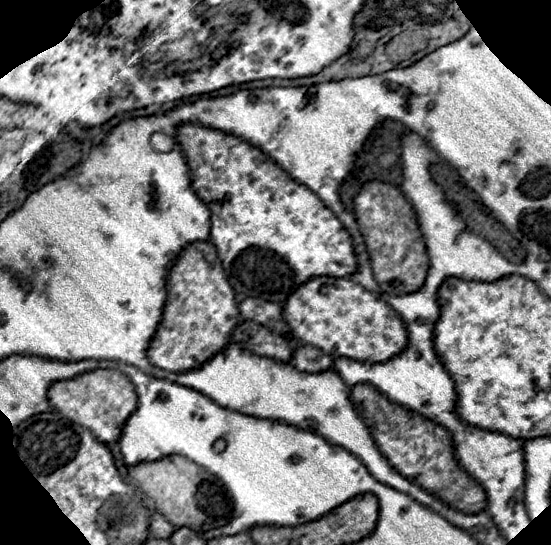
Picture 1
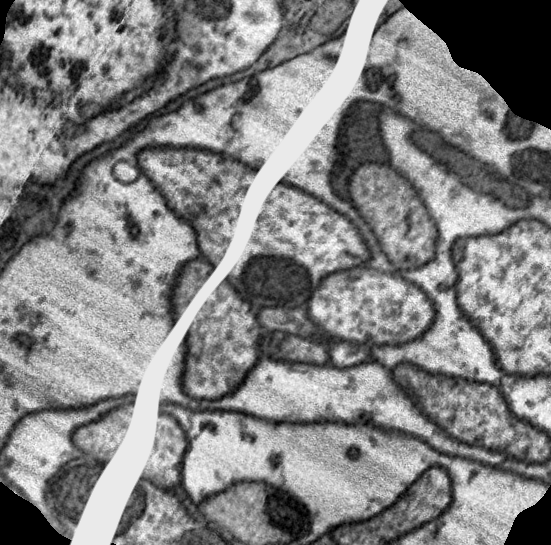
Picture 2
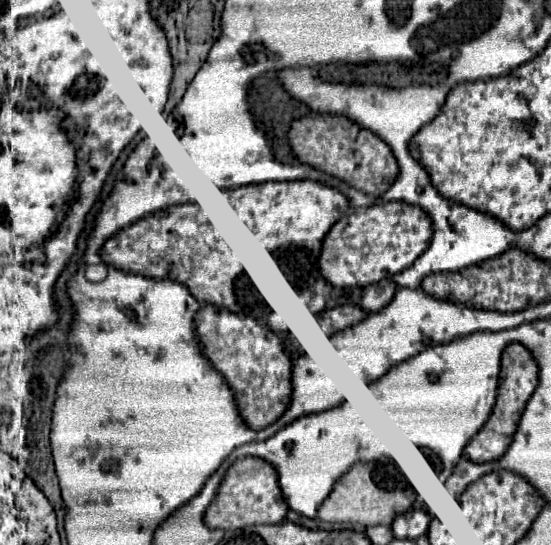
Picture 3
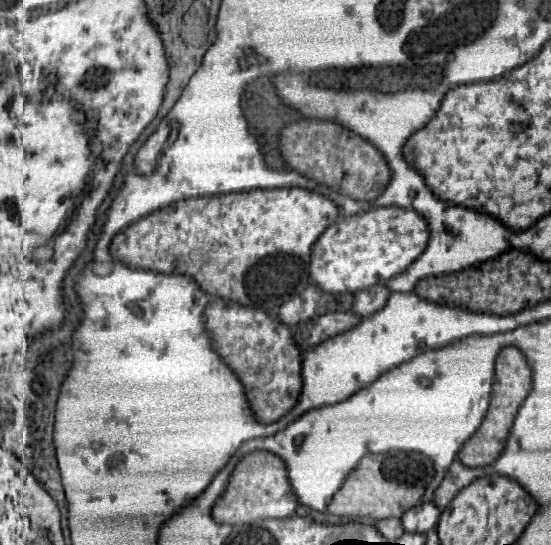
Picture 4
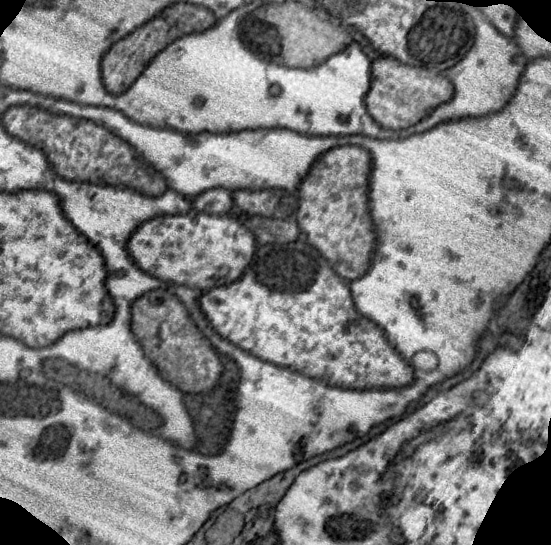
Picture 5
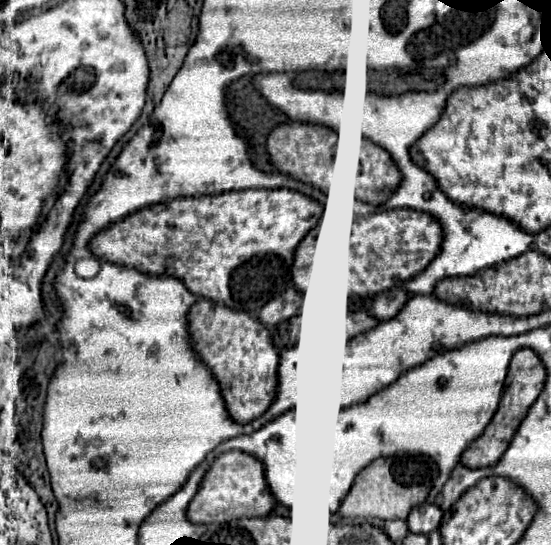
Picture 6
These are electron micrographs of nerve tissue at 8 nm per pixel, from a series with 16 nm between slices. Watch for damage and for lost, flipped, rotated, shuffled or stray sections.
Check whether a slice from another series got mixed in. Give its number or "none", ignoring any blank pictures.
none

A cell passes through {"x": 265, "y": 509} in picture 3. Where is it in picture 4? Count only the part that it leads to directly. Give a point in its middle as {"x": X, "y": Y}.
{"x": 258, "y": 489}

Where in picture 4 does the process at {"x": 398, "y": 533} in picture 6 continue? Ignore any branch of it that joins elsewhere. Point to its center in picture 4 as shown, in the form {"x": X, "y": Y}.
{"x": 391, "y": 529}

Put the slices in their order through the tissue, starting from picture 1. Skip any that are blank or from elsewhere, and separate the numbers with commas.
1, 5, 2, 6, 3, 4

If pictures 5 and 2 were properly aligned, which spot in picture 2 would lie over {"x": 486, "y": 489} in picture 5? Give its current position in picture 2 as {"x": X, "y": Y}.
{"x": 69, "y": 38}

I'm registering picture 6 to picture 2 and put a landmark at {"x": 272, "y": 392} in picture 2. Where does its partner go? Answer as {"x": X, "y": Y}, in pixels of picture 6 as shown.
{"x": 348, "y": 377}

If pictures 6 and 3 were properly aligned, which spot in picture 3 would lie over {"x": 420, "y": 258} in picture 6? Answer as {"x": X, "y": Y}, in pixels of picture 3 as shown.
{"x": 408, "y": 252}

